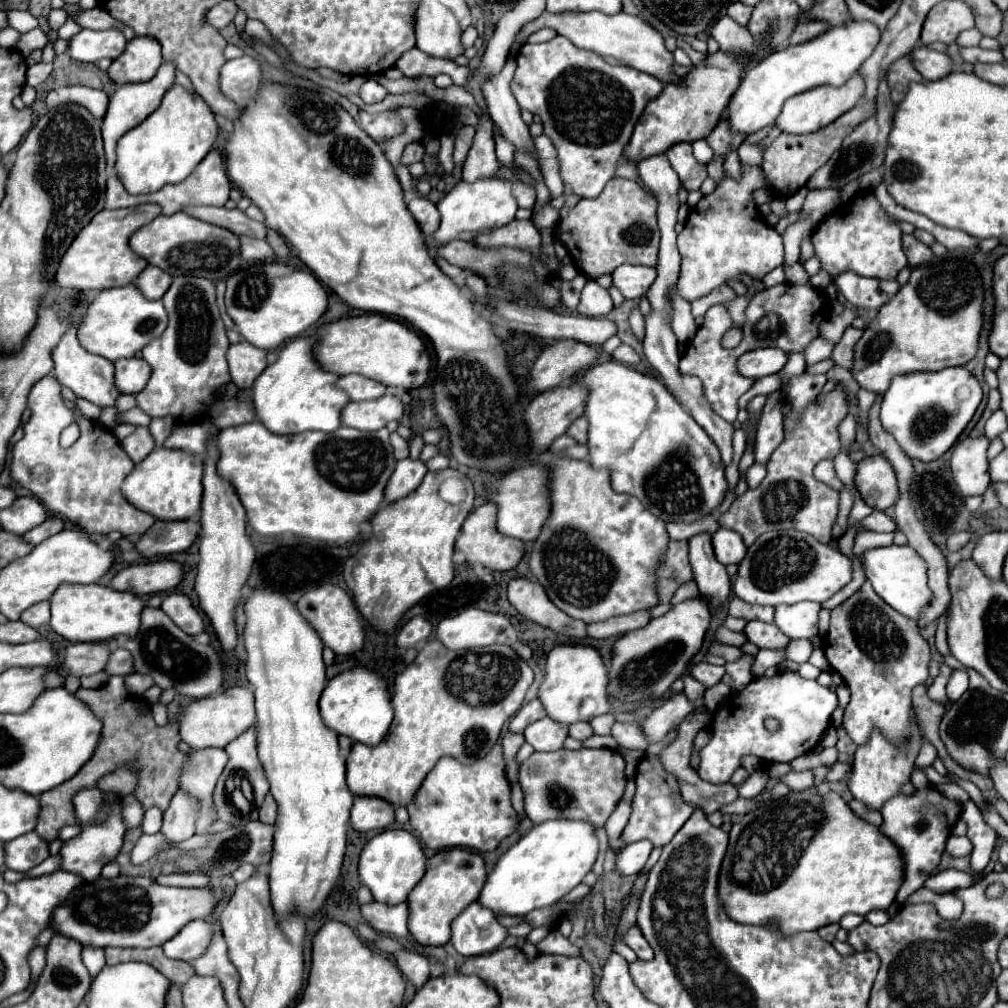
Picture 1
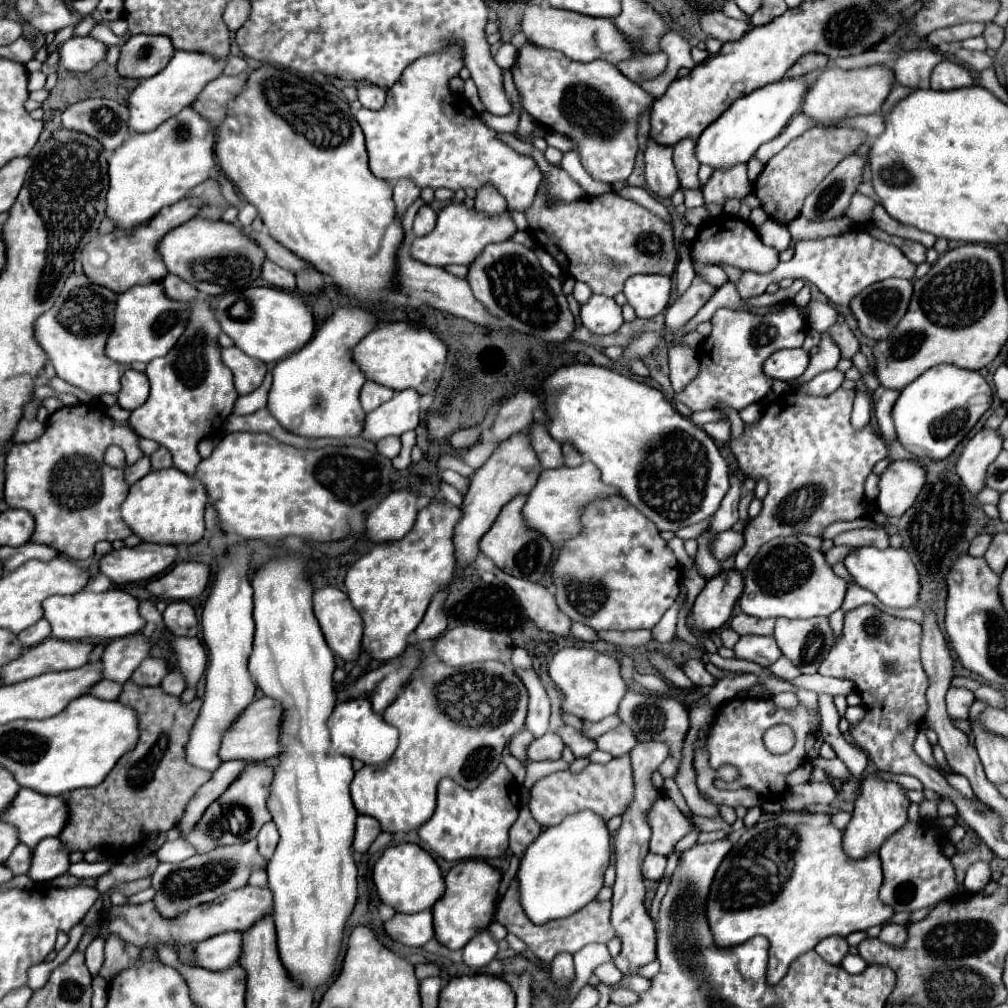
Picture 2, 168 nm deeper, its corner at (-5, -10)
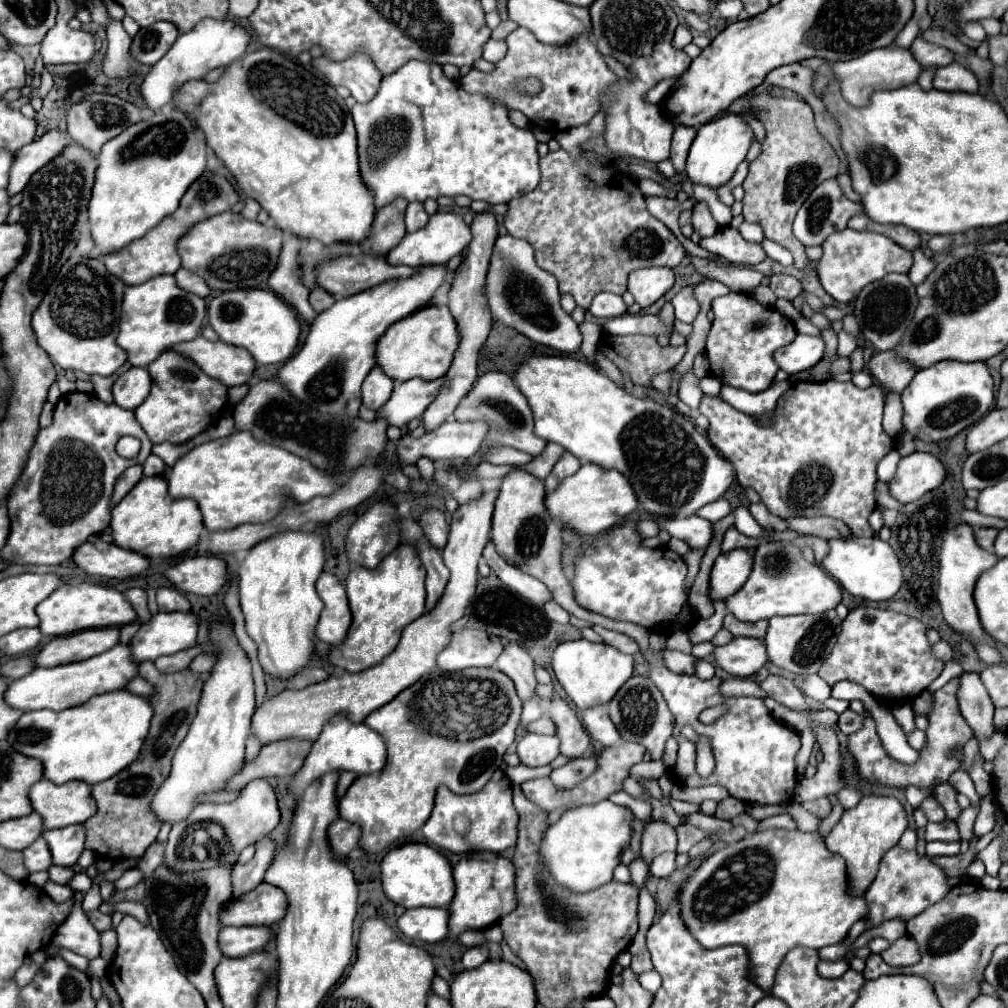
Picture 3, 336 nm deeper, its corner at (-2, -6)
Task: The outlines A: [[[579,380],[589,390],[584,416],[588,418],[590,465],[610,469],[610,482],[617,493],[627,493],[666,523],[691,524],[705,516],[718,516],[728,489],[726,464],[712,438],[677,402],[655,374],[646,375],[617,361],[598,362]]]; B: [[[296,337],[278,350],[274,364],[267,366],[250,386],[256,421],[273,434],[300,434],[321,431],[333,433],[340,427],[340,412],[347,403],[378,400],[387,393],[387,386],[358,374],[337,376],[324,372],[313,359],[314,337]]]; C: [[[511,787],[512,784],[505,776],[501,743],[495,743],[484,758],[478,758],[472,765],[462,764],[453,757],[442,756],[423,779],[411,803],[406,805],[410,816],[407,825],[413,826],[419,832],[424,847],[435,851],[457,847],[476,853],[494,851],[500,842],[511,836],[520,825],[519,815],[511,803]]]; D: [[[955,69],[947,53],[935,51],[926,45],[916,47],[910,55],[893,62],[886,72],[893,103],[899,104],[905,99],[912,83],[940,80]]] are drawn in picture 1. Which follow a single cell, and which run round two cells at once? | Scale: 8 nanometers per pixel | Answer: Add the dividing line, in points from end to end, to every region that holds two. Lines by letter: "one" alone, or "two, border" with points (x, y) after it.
A: one
B: two, border (340, 377), (335, 382), (335, 385), (342, 389), (350, 400)
C: one
D: two, border (910, 55), (912, 65), (924, 80)

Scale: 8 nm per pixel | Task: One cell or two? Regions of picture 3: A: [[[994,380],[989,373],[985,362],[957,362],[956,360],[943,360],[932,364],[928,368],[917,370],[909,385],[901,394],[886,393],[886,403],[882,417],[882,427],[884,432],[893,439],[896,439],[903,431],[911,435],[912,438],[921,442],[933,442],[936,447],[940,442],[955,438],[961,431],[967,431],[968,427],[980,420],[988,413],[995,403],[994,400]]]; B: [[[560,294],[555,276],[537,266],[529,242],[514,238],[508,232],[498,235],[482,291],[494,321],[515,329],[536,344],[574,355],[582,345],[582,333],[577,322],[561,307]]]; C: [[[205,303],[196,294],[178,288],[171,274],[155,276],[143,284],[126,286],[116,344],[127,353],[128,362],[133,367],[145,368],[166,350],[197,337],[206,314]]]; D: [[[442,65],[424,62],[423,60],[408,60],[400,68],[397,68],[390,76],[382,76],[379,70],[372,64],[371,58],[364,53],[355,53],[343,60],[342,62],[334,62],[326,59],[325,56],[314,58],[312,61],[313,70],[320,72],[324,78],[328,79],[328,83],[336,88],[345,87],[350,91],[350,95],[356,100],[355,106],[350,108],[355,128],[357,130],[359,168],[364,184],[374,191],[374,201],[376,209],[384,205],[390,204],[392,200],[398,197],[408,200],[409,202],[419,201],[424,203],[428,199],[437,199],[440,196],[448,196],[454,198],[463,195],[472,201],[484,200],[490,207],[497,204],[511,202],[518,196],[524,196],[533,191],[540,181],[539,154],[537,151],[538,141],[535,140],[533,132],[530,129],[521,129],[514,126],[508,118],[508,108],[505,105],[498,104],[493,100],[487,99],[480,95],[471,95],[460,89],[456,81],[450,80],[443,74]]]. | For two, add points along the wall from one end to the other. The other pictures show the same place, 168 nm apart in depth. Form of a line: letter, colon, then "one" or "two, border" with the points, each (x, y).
A: two, border (901, 394), (901, 424), (903, 430)
B: one
C: one
D: two, border (384, 77), (380, 81), (378, 90), (370, 100), (357, 103)

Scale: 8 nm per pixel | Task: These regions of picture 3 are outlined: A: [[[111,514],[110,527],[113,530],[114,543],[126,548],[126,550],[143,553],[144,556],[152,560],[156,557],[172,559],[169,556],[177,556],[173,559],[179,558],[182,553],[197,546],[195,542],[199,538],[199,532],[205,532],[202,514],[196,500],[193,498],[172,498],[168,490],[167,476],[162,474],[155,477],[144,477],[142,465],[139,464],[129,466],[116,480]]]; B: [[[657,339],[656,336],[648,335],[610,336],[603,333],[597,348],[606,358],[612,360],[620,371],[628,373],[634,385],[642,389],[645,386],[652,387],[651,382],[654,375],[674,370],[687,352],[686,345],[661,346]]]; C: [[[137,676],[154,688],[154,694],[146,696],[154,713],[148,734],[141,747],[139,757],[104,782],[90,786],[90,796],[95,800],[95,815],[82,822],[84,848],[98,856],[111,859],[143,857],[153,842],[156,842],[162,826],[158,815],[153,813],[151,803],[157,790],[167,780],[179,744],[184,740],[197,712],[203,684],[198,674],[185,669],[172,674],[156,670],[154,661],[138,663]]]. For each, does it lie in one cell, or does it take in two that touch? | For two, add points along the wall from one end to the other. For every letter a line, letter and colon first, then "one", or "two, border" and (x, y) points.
A: two, border (143, 476), (128, 492), (112, 507)
B: one
C: one

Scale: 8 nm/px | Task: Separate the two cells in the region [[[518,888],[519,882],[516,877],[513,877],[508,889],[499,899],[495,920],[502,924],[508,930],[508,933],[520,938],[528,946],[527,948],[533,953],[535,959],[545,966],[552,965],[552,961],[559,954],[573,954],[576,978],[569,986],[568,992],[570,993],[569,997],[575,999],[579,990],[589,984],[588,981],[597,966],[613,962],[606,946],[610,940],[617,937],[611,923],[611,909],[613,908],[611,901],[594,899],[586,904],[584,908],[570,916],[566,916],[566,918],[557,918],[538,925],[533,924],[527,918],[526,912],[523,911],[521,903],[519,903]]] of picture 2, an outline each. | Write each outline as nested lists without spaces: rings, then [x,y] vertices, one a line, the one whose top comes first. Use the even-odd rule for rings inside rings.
[[[513,877],[508,889],[499,899],[495,920],[502,924],[508,930],[508,933],[520,938],[528,946],[527,948],[533,953],[535,959],[545,966],[552,965],[552,961],[559,954],[574,954],[587,944],[592,943],[606,945],[610,940],[617,937],[611,923],[611,909],[613,908],[611,901],[594,899],[586,904],[584,908],[570,916],[566,916],[566,918],[557,918],[538,925],[533,924],[527,918],[526,912],[523,911],[521,903],[519,903],[518,888],[519,882],[516,877]]]
[[[592,943],[581,948],[579,952],[573,954],[573,964],[575,966],[576,978],[569,986],[569,997],[576,998],[579,990],[588,985],[590,977],[594,974],[594,969],[601,964],[613,962],[610,952],[605,944]]]

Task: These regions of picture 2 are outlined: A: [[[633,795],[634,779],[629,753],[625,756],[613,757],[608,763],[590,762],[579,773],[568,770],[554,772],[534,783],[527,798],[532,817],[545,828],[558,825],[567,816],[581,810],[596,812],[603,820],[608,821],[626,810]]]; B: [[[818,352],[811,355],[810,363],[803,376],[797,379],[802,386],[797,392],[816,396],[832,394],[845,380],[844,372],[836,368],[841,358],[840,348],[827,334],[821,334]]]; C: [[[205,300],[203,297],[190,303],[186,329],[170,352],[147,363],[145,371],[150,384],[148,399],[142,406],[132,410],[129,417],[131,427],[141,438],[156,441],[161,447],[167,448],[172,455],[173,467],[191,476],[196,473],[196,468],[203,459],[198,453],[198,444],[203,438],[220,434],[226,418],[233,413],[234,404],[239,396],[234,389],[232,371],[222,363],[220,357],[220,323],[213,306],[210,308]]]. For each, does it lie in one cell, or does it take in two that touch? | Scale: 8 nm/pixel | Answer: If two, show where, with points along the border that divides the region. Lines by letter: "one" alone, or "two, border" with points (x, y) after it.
A: one
B: two, border (835, 368), (820, 371), (802, 384)
C: one

